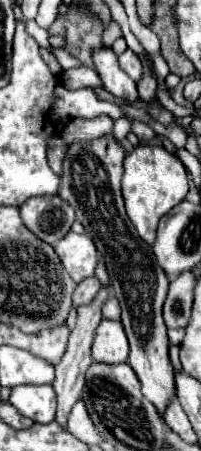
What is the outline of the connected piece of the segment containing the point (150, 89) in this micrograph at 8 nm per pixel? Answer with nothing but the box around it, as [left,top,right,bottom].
[138,63,158,101]

